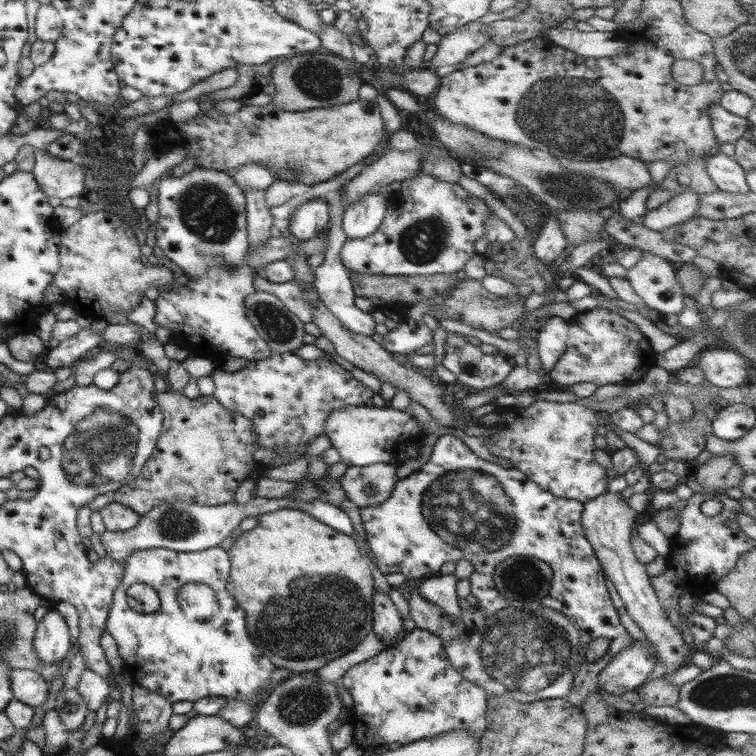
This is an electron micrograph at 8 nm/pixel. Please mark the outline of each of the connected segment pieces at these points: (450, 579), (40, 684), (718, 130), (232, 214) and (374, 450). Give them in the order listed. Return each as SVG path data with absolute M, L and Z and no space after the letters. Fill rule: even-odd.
M454 574L437 575L423 579L419 584L419 593L427 601L441 607L455 619L461 620L461 607L457 602L455 587L457 578Z
M27 669L9 670L9 687L13 699L22 702L30 707L37 707L43 704L47 698L47 683L43 677Z
M714 103L708 110L711 129L717 140L718 146L730 144L741 138L747 130L749 122L739 116L725 111L718 103Z
M194 168L190 172L187 172L187 174L179 176L179 178L166 176L166 172L162 176L163 178L160 179L156 192L158 219L154 234L155 244L159 246L163 251L163 254L171 260L173 264L179 266L182 272L187 274L191 279L187 282L187 284L189 284L188 287L179 287L175 291L169 291L157 295L156 300L154 301L156 312L153 315L153 324L155 324L156 328L165 328L165 330L173 332L173 335L171 335L172 343L177 347L184 349L188 356L203 357L214 363L220 363L222 359L228 356L233 356L233 358L245 358L245 360L249 361L267 358L272 353L272 350L269 348L269 345L257 335L257 331L253 329L253 325L249 322L249 319L245 317L246 311L244 308L244 298L247 294L251 294L251 292L254 291L253 274L255 272L249 269L249 265L247 265L247 261L245 261L249 242L247 242L246 200L244 199L244 194L241 191L241 188L235 184L235 180L230 178L230 173L223 173L215 170L209 171Z
M343 406L331 410L323 422L323 434L331 441L340 456L340 461L348 466L369 466L377 462L398 467L419 456L425 431L408 413L408 410L392 409L389 406L367 407Z

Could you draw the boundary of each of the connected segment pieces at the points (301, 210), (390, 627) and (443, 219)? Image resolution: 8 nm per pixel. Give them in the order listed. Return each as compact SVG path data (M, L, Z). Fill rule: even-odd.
M315 197L291 209L287 220L289 233L297 240L305 241L328 229L329 202L326 198Z
M373 590L373 596L371 596L371 612L371 633L376 637L377 641L389 643L402 632L402 618L387 594Z
M420 170L401 184L407 184L407 208L387 208L373 234L346 239L339 251L345 270L381 276L455 275L477 254L473 242L485 234L489 208L457 183L433 179Z

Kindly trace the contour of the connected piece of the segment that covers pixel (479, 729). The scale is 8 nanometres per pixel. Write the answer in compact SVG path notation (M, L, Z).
M417 627L403 635L394 646L388 646L379 654L351 666L339 681L353 701L347 720L353 727L353 743L365 751L391 742L404 745L453 730L475 732L479 740L487 726L485 690L467 682L450 665L443 653L442 641L437 636Z

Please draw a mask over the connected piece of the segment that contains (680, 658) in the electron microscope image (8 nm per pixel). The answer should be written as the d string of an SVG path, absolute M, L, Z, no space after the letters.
M603 492L596 498L582 503L583 511L580 524L584 531L584 536L597 557L600 569L605 577L613 583L619 598L625 606L627 616L637 624L639 630L645 634L647 643L655 649L655 660L661 660L666 674L675 672L677 668L688 664L692 650L689 645L683 642L681 633L673 629L671 621L667 618L667 612L663 611L656 588L646 572L643 565L637 563L637 558L633 555L630 541L635 530L633 520L636 512L631 510L625 500L621 497L621 492Z

